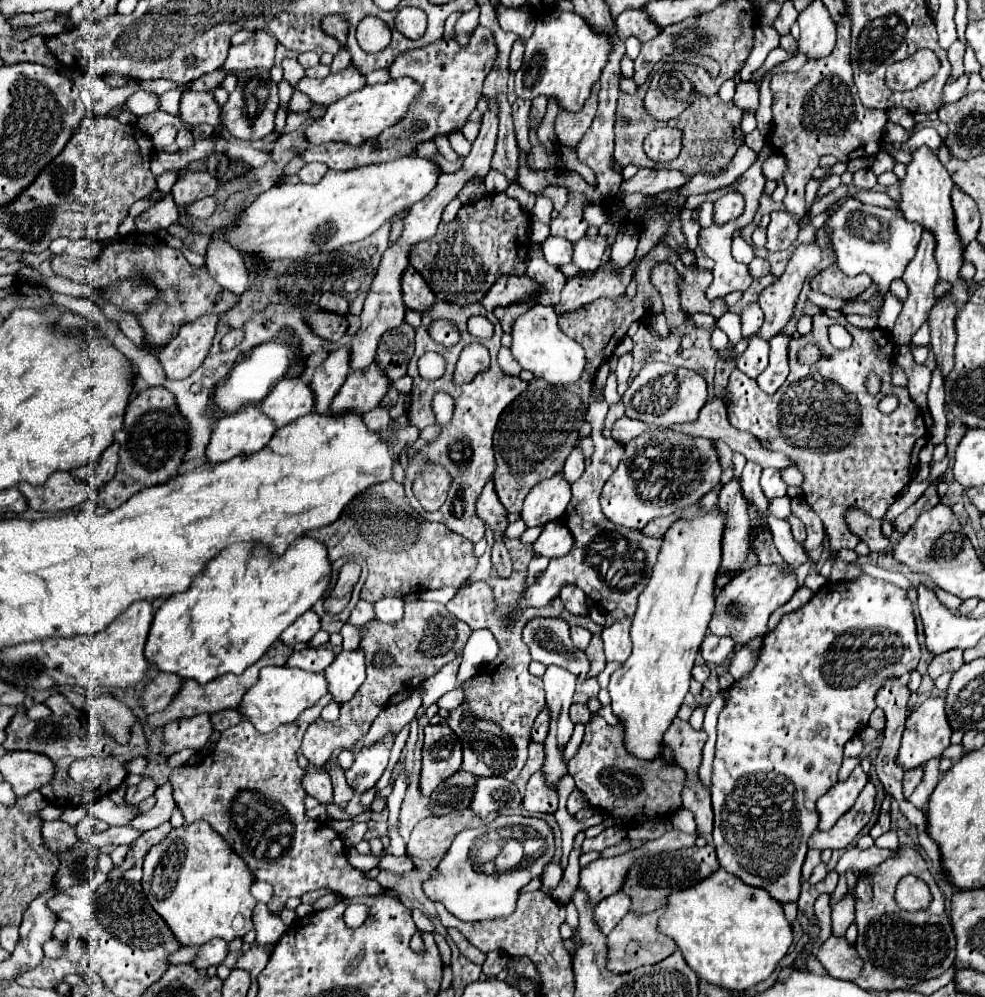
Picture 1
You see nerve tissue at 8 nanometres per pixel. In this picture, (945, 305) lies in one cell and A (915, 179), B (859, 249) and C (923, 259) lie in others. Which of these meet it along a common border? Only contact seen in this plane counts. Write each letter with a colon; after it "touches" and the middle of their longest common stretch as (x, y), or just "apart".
A: touches (952, 303)
B: apart
C: touches (931, 309)

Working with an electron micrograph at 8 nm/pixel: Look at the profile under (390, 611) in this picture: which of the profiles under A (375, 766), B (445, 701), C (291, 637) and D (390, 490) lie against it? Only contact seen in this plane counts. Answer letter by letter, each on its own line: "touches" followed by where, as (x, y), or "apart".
A: apart
B: apart
C: apart
D: touches (387, 596)

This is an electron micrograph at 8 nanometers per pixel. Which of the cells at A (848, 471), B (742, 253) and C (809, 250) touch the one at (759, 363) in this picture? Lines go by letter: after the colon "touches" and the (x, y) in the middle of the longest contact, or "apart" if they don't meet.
A: touches (745, 373)
B: apart
C: touches (761, 338)

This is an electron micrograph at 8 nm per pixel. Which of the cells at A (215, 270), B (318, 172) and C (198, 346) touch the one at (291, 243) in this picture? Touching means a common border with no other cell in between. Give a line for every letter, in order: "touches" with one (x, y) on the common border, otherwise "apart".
A: touches (230, 244)
B: touches (316, 182)
C: apart

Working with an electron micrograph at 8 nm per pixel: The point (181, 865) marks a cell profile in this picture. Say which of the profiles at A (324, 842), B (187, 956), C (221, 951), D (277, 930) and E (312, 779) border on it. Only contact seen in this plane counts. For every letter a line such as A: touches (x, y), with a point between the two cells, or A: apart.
A: touches (227, 842)
B: touches (191, 945)
C: touches (214, 938)
D: touches (252, 915)
E: apart

